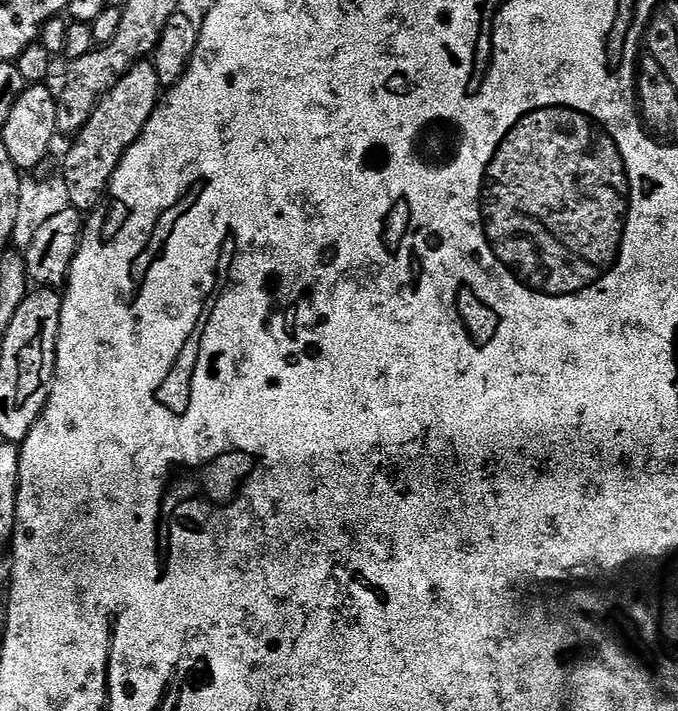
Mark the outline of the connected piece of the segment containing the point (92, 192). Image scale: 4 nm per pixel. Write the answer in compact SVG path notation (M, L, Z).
M141 62L135 64L106 95L101 96L86 126L75 133L76 145L64 156L62 177L69 186L71 207L82 214L99 209L96 207L109 191L114 170L118 170L126 150L134 146L146 122L150 122L150 114L154 114L161 95L162 87L154 64Z

